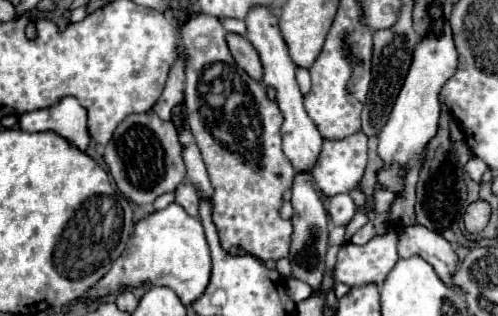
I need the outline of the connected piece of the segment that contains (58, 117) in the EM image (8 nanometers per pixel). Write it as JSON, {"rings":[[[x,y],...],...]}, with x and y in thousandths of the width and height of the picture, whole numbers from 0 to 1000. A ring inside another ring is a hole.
{"rings":[[[147,304],[122,310],[102,342],[46,361],[38,373],[38,399],[50,418],[106,411],[127,437],[135,437],[159,475],[171,475],[183,443],[179,405],[175,405],[175,348]]]}

